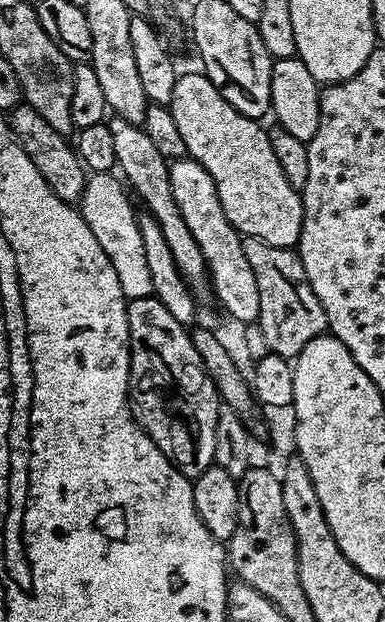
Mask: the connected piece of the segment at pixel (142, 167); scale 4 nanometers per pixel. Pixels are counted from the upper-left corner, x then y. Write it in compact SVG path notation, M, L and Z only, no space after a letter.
M114 117L109 120L112 133L112 146L116 149L116 167L121 178L132 188L133 194L142 198L145 210L160 225L164 233L164 241L168 241L168 249L172 249L172 257L180 273L186 278L186 283L195 296L202 297L205 291L211 290L210 270L206 264L204 253L200 253L200 245L196 245L196 237L192 237L192 231L180 217L180 207L176 205L176 199L172 197L170 185L170 163L156 150L152 137L143 131L141 126L128 123L123 119Z

